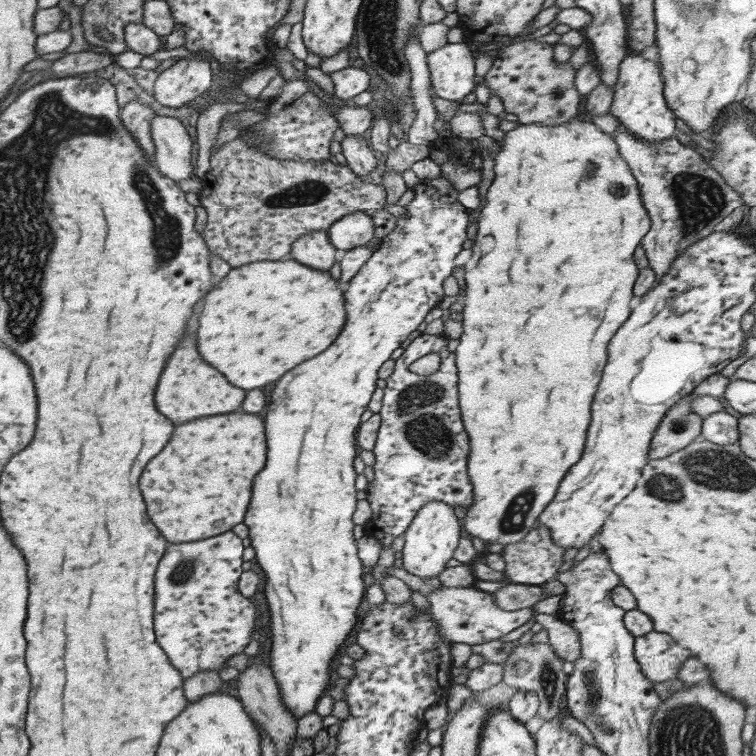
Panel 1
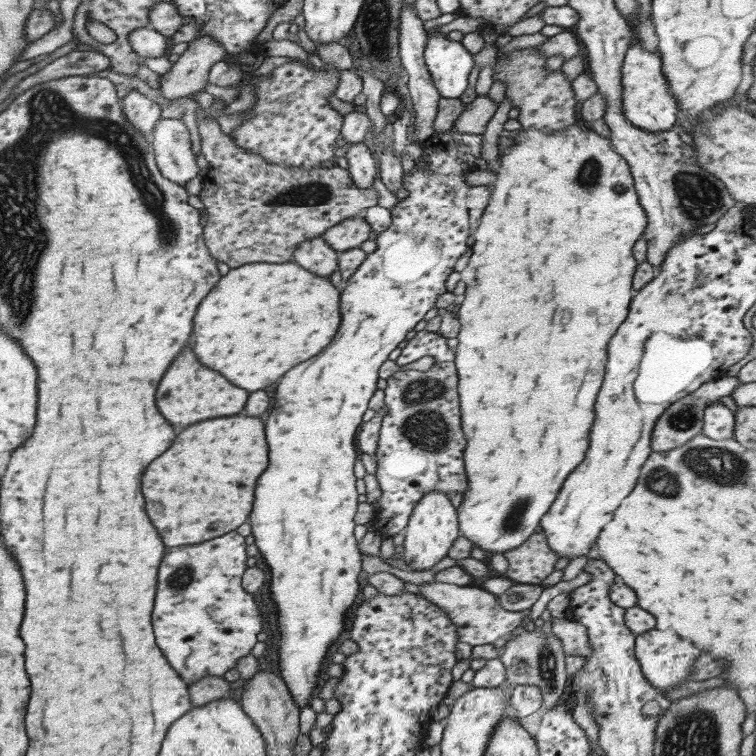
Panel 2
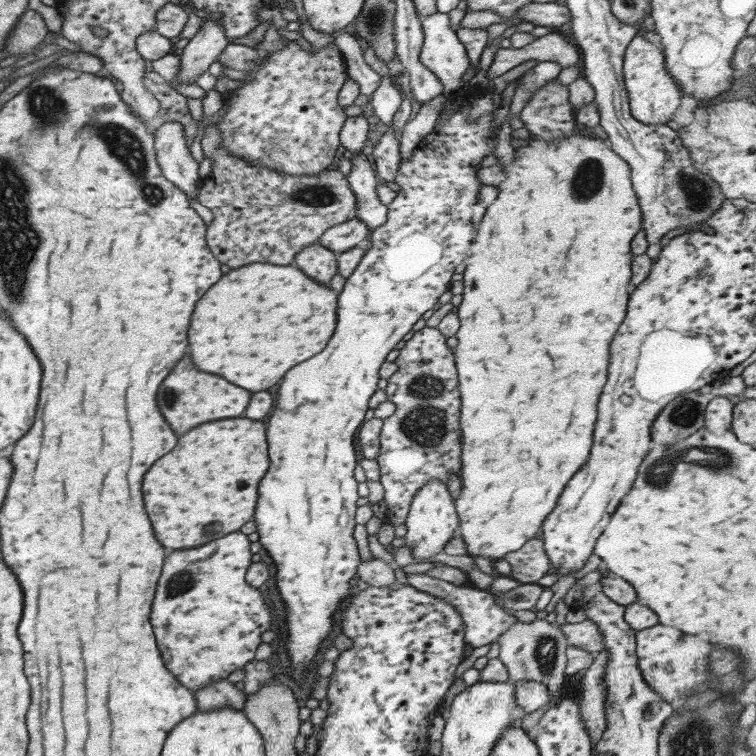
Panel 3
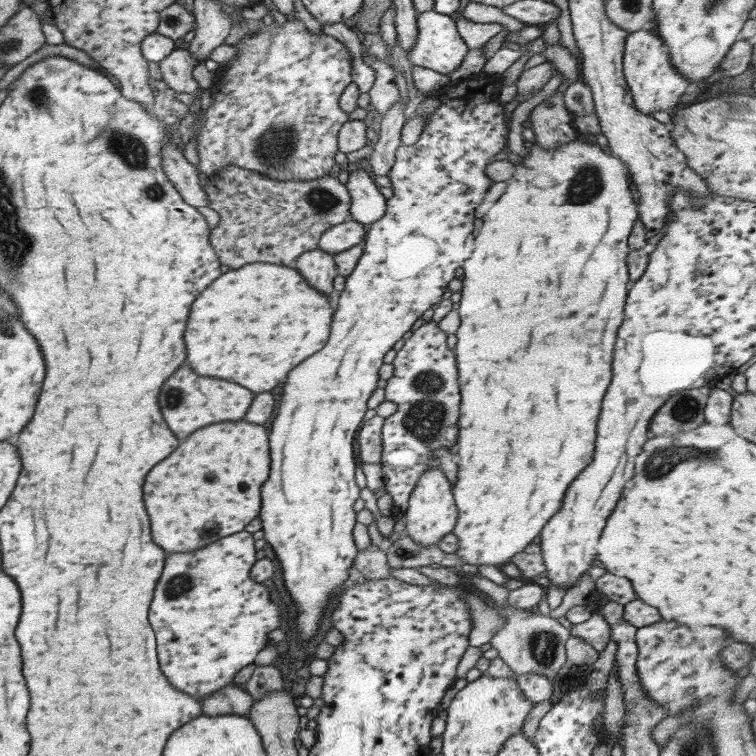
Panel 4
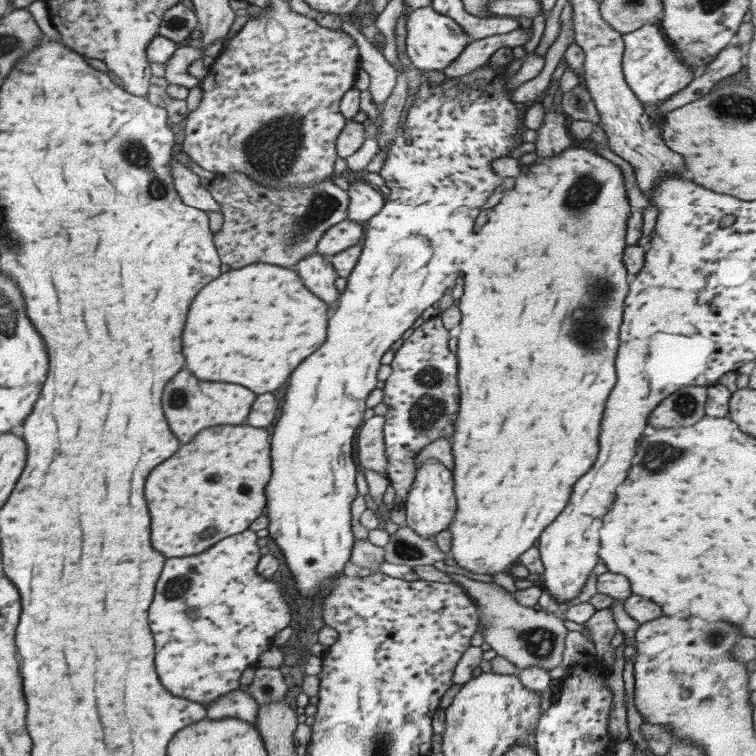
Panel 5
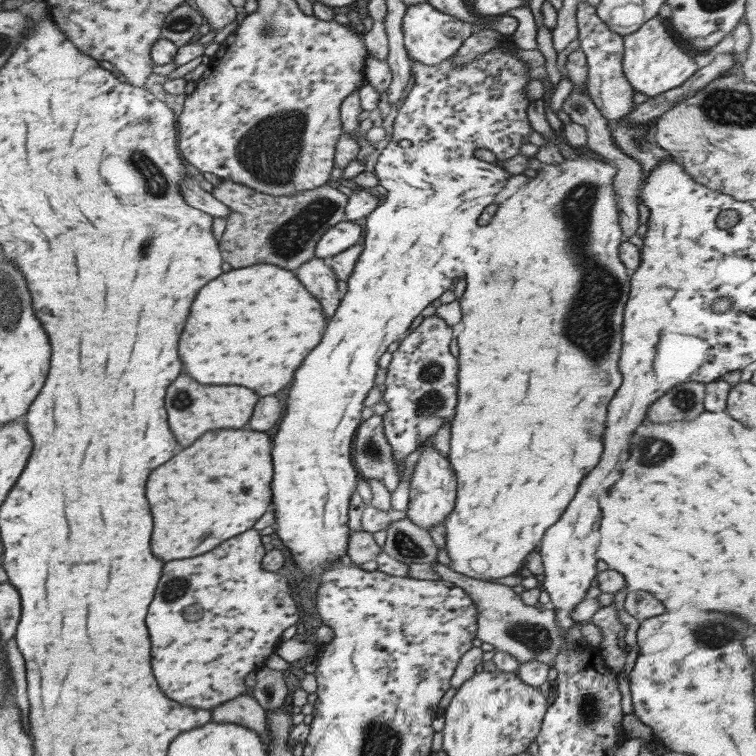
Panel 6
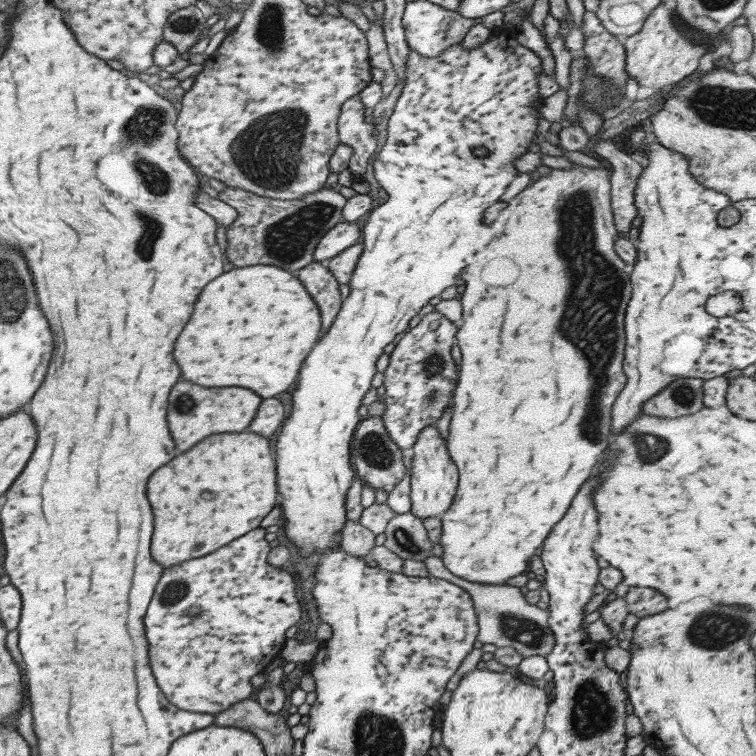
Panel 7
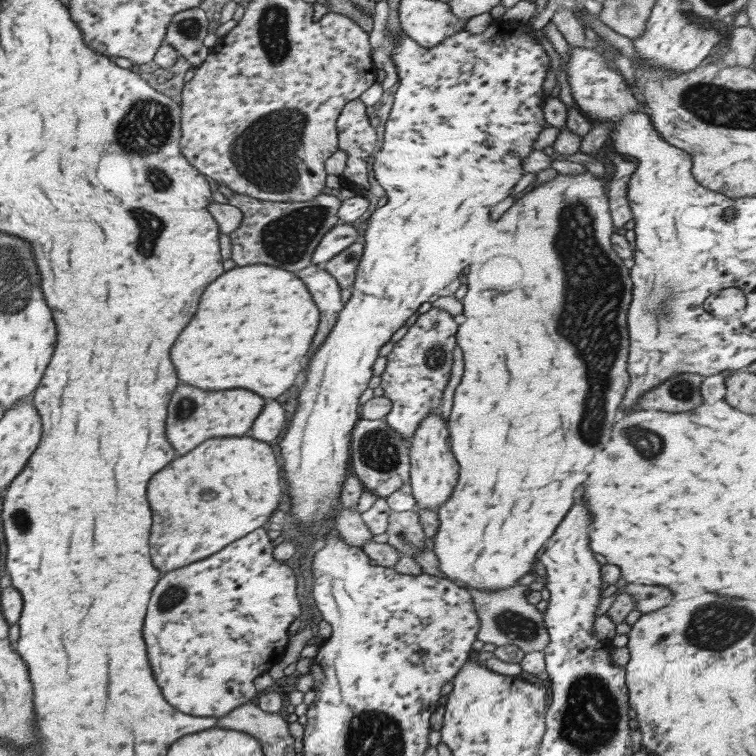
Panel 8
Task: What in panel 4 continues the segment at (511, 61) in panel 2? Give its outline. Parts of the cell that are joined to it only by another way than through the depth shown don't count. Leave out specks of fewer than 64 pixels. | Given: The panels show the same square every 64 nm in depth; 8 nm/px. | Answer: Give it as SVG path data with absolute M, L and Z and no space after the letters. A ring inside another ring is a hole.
M555 92L542 100L529 113L534 134L534 145L542 150L553 150L561 144L569 144L577 137L577 132L572 126L572 115L565 110L563 94Z

